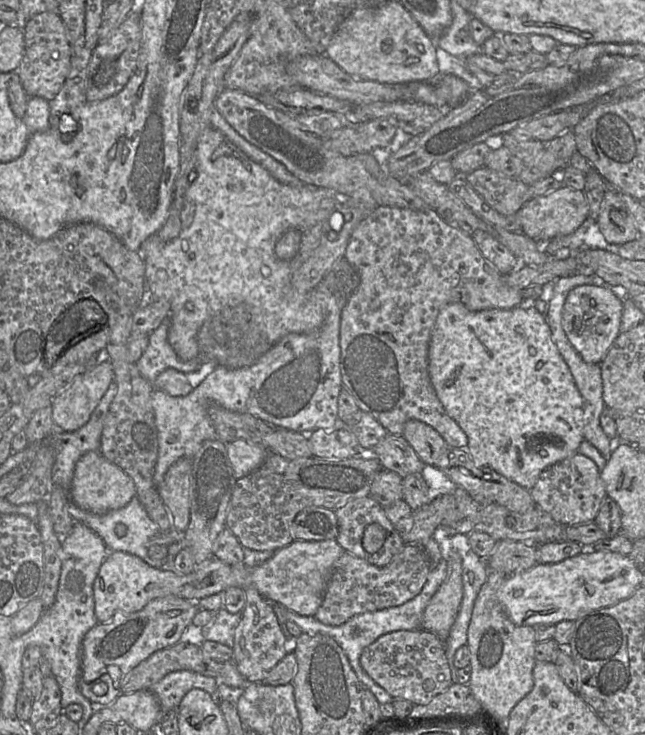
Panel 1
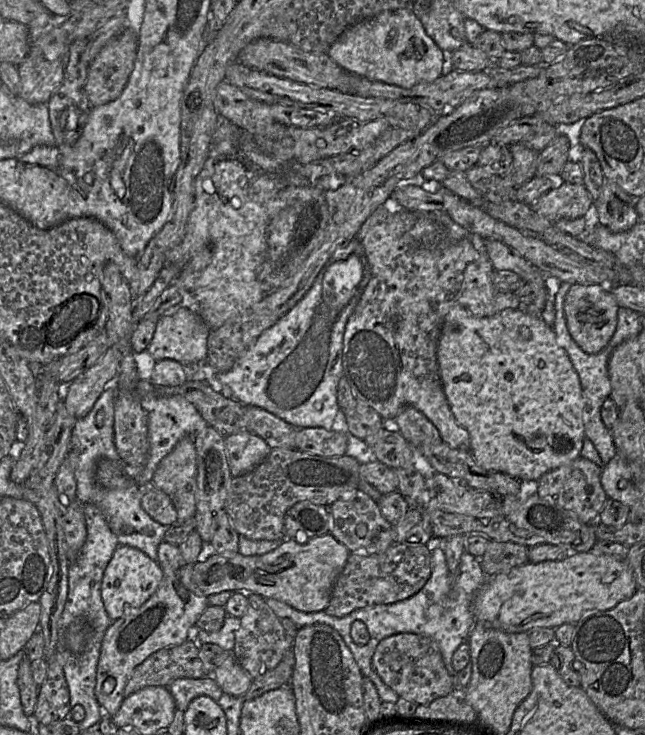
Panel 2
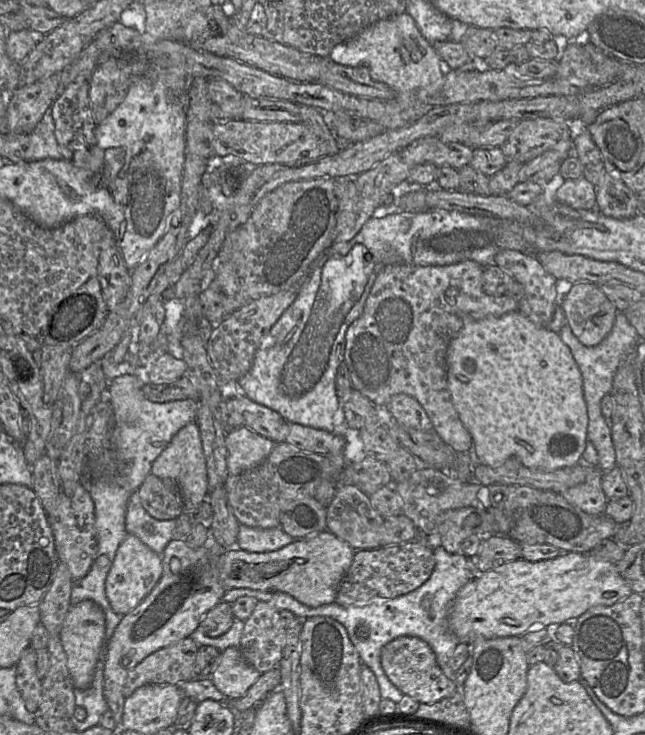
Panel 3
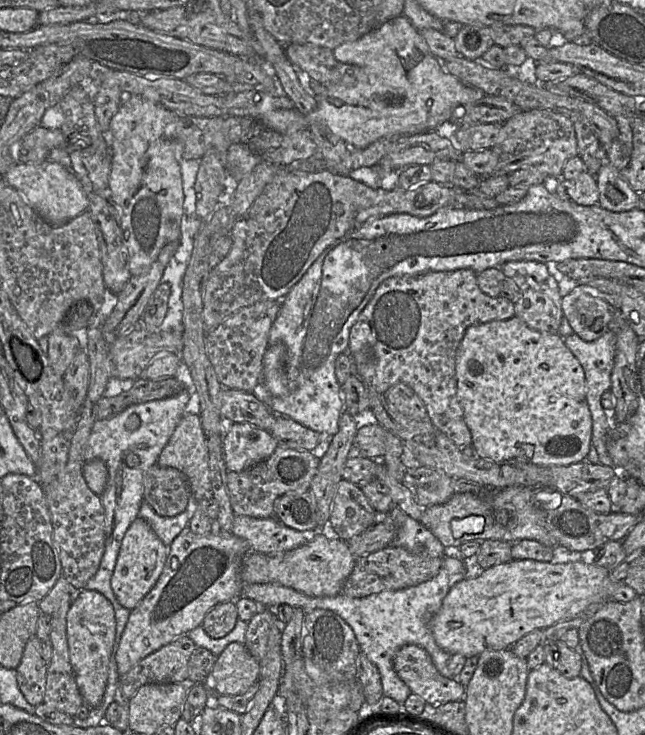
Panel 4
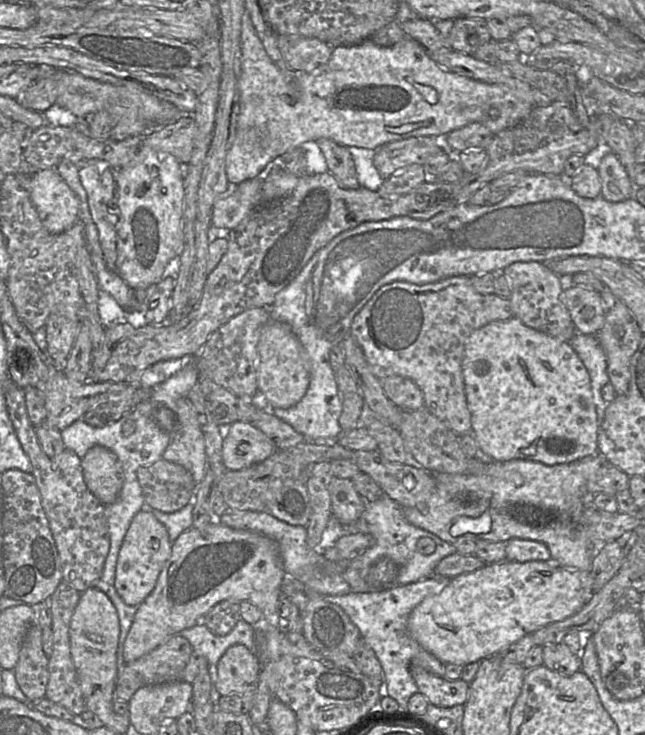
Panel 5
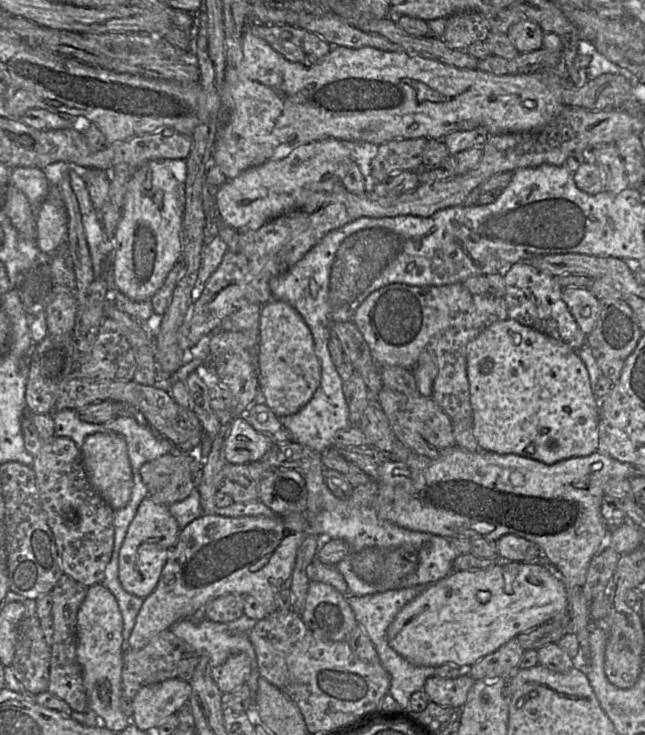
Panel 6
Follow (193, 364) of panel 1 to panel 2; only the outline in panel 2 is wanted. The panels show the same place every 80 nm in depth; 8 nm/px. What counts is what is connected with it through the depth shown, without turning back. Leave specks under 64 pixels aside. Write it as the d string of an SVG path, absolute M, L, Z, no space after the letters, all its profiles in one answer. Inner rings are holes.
M182 307L175 314L161 316L157 322L153 338L148 347L139 353L133 351L140 380L150 380L155 363L163 359L172 359L183 365L205 362L207 360L207 341L210 328L204 320L189 308Z

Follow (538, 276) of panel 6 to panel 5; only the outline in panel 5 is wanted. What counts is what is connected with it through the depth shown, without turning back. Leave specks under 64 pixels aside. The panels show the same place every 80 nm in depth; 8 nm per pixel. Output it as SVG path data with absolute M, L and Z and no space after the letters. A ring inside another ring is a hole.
M536 261L516 262L507 266L501 273L506 276L511 286L509 301L513 316L526 326L544 332L560 341L569 342L577 333L570 313L561 301L563 278L552 271L548 263Z

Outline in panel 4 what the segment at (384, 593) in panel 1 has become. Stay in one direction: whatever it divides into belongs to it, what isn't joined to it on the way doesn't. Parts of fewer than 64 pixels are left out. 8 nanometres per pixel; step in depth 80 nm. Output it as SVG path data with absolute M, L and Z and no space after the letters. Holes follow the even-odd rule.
M387 546L366 556L356 557L341 593L351 598L363 598L386 590L416 586L435 577L441 565L441 557L420 556L402 547Z

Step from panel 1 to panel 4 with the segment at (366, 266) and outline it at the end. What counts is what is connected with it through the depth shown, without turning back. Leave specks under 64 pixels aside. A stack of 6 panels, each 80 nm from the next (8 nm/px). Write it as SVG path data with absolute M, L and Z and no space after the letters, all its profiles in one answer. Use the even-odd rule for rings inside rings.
M471 269L394 276L387 278L377 287L351 327L347 353L354 366L354 374L376 392L384 394L397 383L411 387L425 405L436 429L462 449L472 445L472 436L457 397L455 367L458 347L469 326L493 320L507 320L513 316L514 303L501 296L491 297L484 294L478 287L477 273Z

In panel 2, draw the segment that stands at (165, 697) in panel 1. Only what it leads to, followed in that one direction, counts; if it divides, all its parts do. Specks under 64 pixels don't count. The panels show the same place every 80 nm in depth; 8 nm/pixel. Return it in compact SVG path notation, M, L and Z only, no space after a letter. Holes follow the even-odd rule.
M212 675L176 679L169 684L168 689L175 700L176 709L182 711L198 696L208 696L217 702L224 693Z

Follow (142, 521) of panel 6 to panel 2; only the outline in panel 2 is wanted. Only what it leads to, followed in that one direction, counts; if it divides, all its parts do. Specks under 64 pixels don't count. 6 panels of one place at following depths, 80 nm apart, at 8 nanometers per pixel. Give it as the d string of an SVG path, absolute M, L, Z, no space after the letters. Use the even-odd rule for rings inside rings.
M118 545L103 575L101 597L109 618L113 621L144 604L158 589L163 571L154 561L137 548Z

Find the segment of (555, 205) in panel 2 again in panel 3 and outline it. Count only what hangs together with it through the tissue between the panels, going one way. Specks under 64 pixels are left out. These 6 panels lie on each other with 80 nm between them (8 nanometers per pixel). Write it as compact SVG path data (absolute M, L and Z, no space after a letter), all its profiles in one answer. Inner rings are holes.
M584 176L575 180L565 180L557 190L555 199L575 210L596 208L596 187Z

